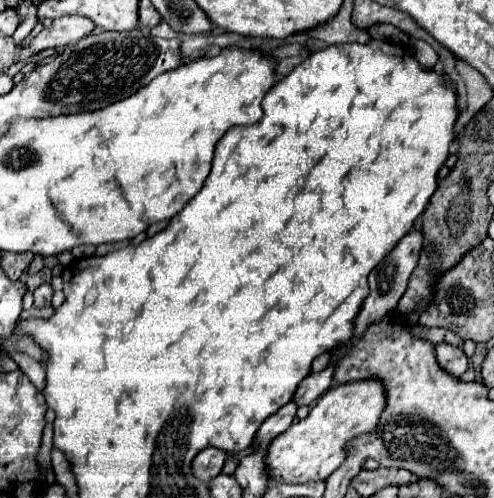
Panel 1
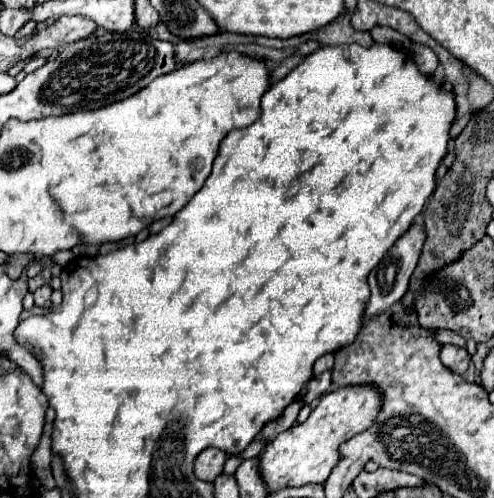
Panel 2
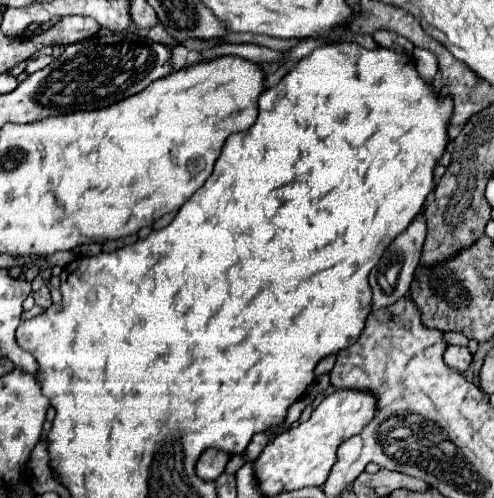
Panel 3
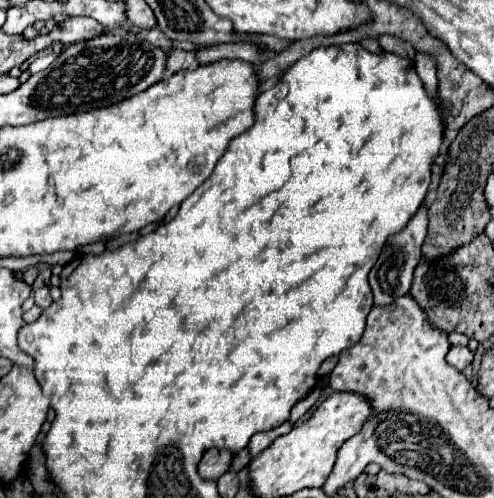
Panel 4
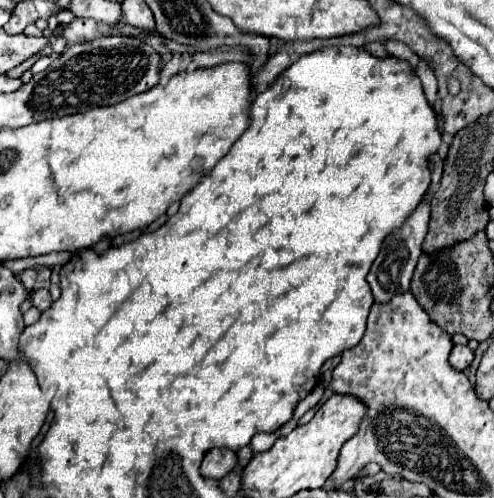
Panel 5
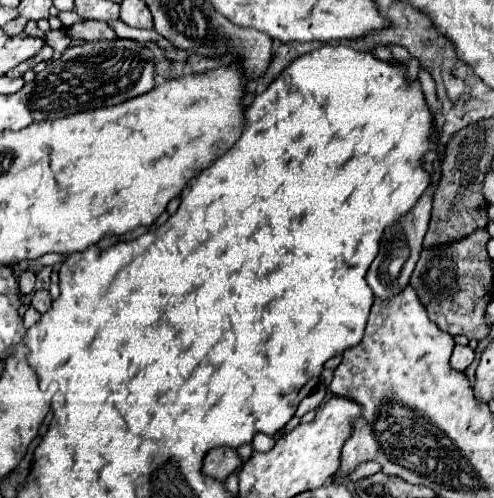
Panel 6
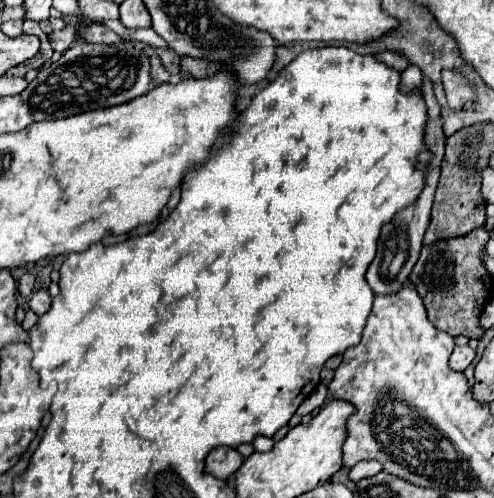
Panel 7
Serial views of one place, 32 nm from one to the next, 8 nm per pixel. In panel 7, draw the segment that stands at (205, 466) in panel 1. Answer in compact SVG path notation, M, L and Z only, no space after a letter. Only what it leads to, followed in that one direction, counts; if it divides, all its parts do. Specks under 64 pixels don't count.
M220 446L220 448L214 448L206 456L206 472L212 474L214 478L226 480L242 466L242 462L244 462L244 458L234 448Z

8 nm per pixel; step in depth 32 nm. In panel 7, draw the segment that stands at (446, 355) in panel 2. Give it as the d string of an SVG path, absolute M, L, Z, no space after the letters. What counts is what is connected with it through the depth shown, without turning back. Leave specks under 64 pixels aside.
M456 346L454 352L452 352L452 356L450 356L450 368L464 372L466 366L474 360L474 354L476 352L470 346Z

